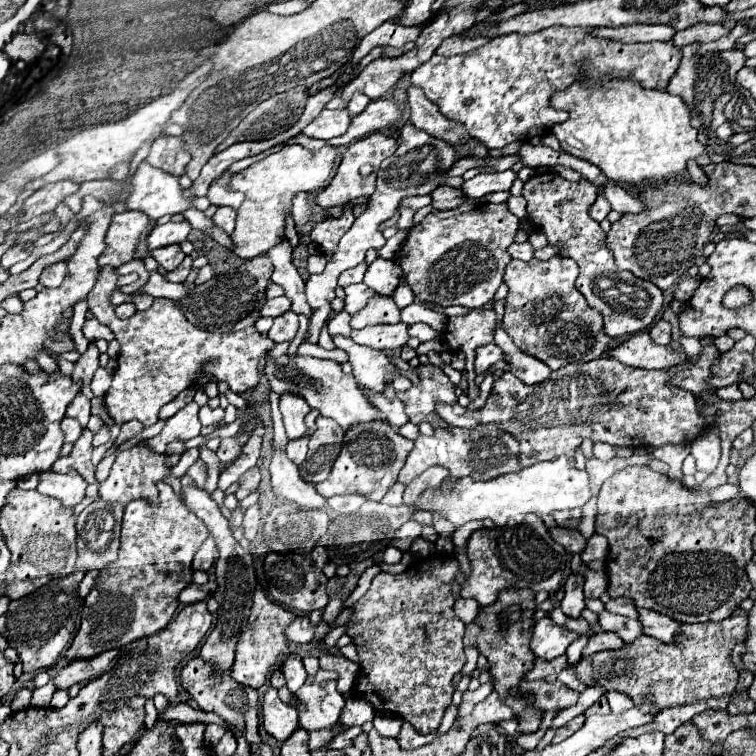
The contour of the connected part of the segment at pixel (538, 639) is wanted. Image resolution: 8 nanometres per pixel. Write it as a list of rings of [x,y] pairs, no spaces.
[[[549,616],[541,618],[535,628],[533,628],[533,638],[531,638],[531,650],[537,658],[543,660],[553,660],[561,654],[565,654],[567,646],[577,638],[575,632],[569,632],[565,628],[559,628],[553,624]]]

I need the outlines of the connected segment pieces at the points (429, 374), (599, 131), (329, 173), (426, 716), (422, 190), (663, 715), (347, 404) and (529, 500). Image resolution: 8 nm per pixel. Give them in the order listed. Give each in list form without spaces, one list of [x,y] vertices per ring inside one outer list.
[[[419,366],[419,386],[411,386],[405,392],[397,392],[397,398],[405,404],[407,416],[413,424],[429,422],[431,426],[447,426],[437,414],[435,404],[455,404],[457,394],[451,380],[439,366]]]
[[[603,80],[599,86],[573,84],[563,92],[555,92],[551,106],[569,112],[569,120],[555,124],[551,130],[559,138],[563,150],[595,164],[615,184],[657,184],[671,178],[687,178],[687,162],[705,154],[705,146],[697,140],[697,128],[689,122],[685,102],[667,90],[649,90],[633,80]]]
[[[283,144],[279,150],[235,174],[231,188],[245,194],[245,202],[237,212],[237,224],[231,234],[235,254],[243,260],[251,260],[279,244],[285,236],[285,218],[293,210],[295,194],[325,188],[333,178],[335,160],[339,154],[341,150],[331,144],[325,144],[315,152],[303,148],[301,144]]]
[[[435,554],[411,562],[409,568],[399,576],[379,572],[365,596],[355,602],[355,612],[347,624],[347,634],[353,638],[353,644],[357,646],[361,658],[361,674],[355,682],[355,692],[359,692],[357,696],[371,702],[375,712],[401,714],[403,720],[413,724],[419,734],[431,734],[439,728],[455,692],[453,676],[465,664],[465,624],[453,612],[455,596],[451,590],[457,574],[459,562],[453,554]]]
[[[405,122],[403,130],[401,130],[399,148],[395,150],[395,154],[391,154],[389,158],[385,158],[381,162],[381,166],[379,166],[379,172],[377,172],[377,190],[369,198],[367,210],[353,222],[353,226],[341,238],[339,248],[337,248],[335,256],[331,256],[331,260],[327,262],[325,270],[321,274],[309,276],[309,280],[305,282],[307,300],[309,300],[311,308],[315,310],[313,316],[309,318],[309,334],[311,334],[309,342],[317,344],[317,340],[319,340],[321,326],[323,326],[327,314],[331,312],[329,300],[335,298],[335,288],[337,288],[339,274],[343,270],[347,270],[347,268],[355,268],[357,264],[361,264],[365,260],[367,250],[385,246],[387,240],[383,238],[383,232],[381,232],[379,226],[385,224],[395,214],[395,210],[399,208],[399,204],[401,204],[403,198],[415,196],[415,194],[431,194],[435,190],[435,186],[447,184],[447,180],[449,180],[447,172],[451,170],[451,166],[455,162],[457,162],[457,152],[455,152],[455,148],[449,142],[445,142],[441,138],[435,138],[435,136],[427,134],[425,130],[419,130],[413,124]]]
[[[721,696],[721,698],[707,698],[707,700],[699,700],[693,704],[685,704],[685,706],[673,706],[673,708],[665,708],[661,710],[653,722],[645,724],[645,726],[637,726],[625,732],[625,736],[639,736],[651,730],[659,730],[663,734],[671,734],[675,732],[677,726],[681,726],[683,722],[691,720],[695,714],[705,712],[705,710],[725,710],[731,702],[731,696]]]
[[[281,356],[275,362],[265,362],[263,372],[269,380],[271,390],[275,390],[277,394],[291,392],[305,398],[305,402],[313,410],[319,410],[323,416],[337,420],[337,424],[345,430],[363,422],[375,422],[375,420],[385,422],[381,410],[377,410],[367,400],[363,388],[355,382],[351,374],[345,374],[337,362],[319,360],[311,356]]]
[[[559,456],[553,462],[539,462],[521,472],[513,472],[507,476],[499,476],[487,482],[475,482],[471,478],[463,478],[449,484],[451,496],[443,496],[441,488],[435,492],[423,494],[423,508],[433,512],[441,512],[447,520],[453,522],[455,528],[463,526],[469,520],[491,518],[495,524],[505,524],[511,520],[523,520],[527,514],[547,514],[551,516],[557,510],[571,510],[583,506],[591,498],[589,474],[587,470],[579,470],[569,462],[567,456]]]

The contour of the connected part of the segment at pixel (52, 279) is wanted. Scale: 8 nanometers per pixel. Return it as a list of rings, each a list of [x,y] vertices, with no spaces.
[[[57,262],[53,266],[47,266],[39,278],[39,282],[47,288],[59,288],[63,284],[67,276],[67,264],[65,262]]]

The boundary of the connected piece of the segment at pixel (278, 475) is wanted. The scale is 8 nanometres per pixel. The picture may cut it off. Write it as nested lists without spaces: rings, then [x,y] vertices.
[[[273,452],[269,472],[271,472],[271,488],[283,500],[311,510],[321,510],[327,506],[327,498],[319,496],[313,484],[303,480],[299,468],[291,460],[287,460],[285,452]]]

